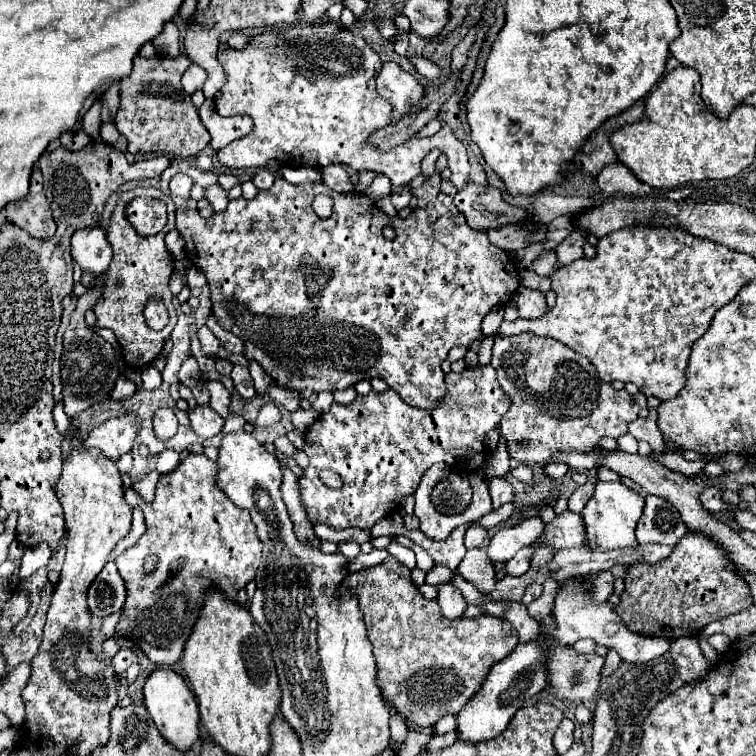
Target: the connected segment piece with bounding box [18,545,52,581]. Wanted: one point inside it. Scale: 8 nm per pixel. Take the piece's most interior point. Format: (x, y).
(37, 557)

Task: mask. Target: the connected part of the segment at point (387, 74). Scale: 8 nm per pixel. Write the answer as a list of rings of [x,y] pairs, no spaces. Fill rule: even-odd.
[[[394,61],[382,65],[382,71],[376,79],[376,89],[386,101],[394,105],[394,121],[408,115],[416,107],[424,91],[420,81]]]

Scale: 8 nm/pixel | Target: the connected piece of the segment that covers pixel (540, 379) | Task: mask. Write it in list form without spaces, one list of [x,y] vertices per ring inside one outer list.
[[[520,333],[512,337],[494,339],[492,367],[498,371],[502,391],[510,395],[512,407],[500,421],[500,433],[506,439],[506,447],[512,459],[526,465],[546,465],[558,453],[586,453],[598,449],[602,437],[620,437],[628,433],[628,423],[638,419],[638,411],[646,407],[646,395],[630,395],[626,389],[616,391],[604,383],[592,363],[552,337],[538,337],[534,333]]]

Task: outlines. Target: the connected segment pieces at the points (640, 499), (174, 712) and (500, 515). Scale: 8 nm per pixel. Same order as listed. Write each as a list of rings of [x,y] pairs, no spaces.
[[[596,483],[596,491],[592,499],[582,509],[582,521],[586,527],[586,547],[590,551],[610,551],[622,547],[636,547],[638,541],[634,537],[636,523],[644,511],[644,495],[628,489],[624,483]]]
[[[156,669],[144,685],[144,705],[154,719],[160,735],[174,745],[178,751],[188,751],[200,739],[200,713],[194,693],[188,689],[186,681],[172,669]]]
[[[512,502],[506,503],[501,506],[499,509],[492,511],[480,519],[477,519],[473,522],[473,525],[482,525],[482,527],[486,527],[486,529],[490,529],[500,522],[508,520],[515,511],[515,506],[511,505]]]

